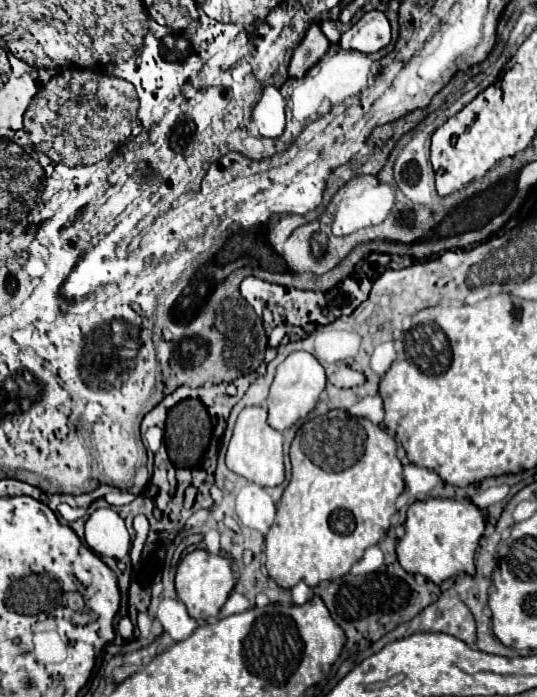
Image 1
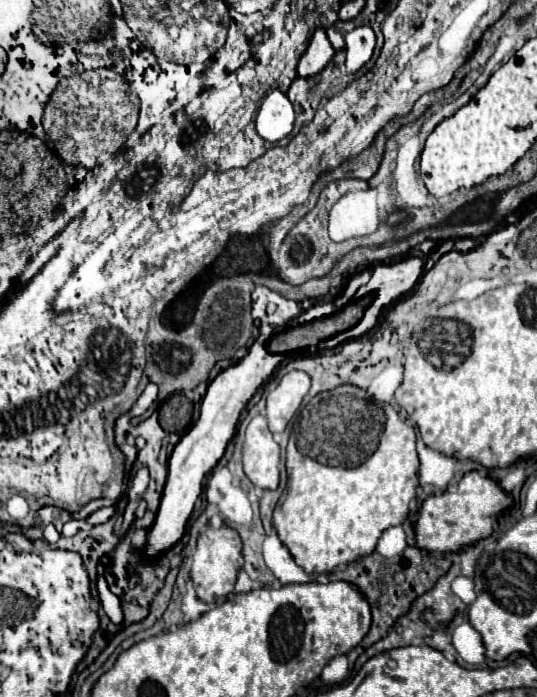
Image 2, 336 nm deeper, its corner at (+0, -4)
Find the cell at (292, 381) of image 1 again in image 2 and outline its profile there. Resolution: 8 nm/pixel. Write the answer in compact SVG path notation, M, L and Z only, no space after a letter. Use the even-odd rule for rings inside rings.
M301 370L287 372L281 378L279 386L271 390L267 396L267 420L269 420L271 432L285 430L289 420L299 410L309 388L311 388L311 378Z

